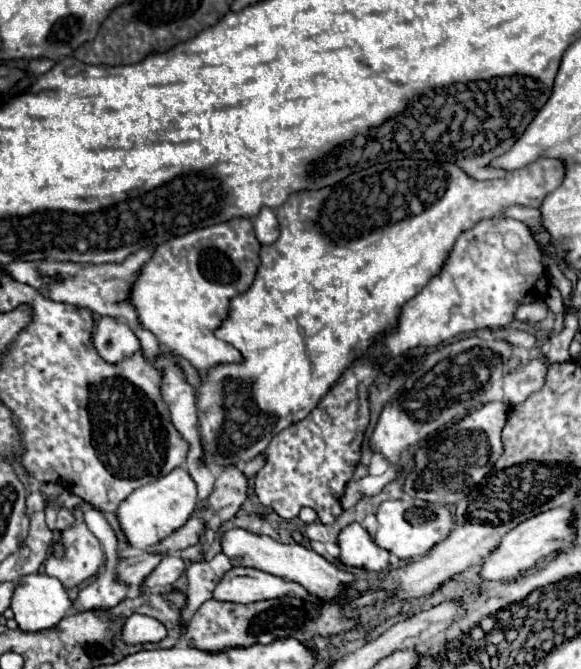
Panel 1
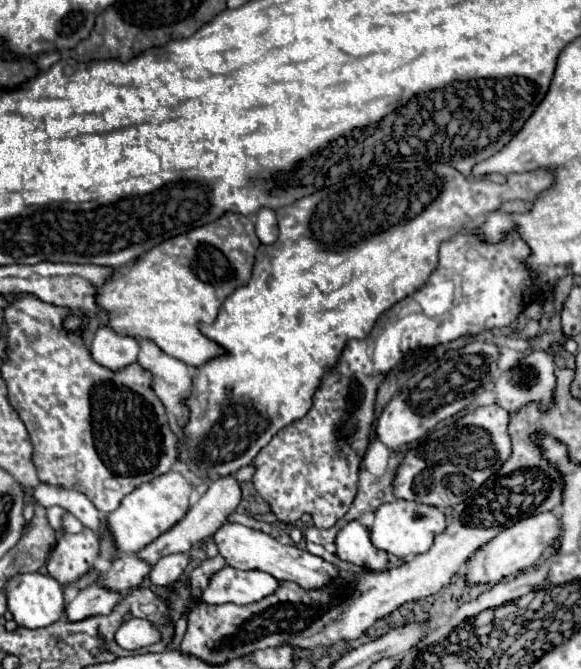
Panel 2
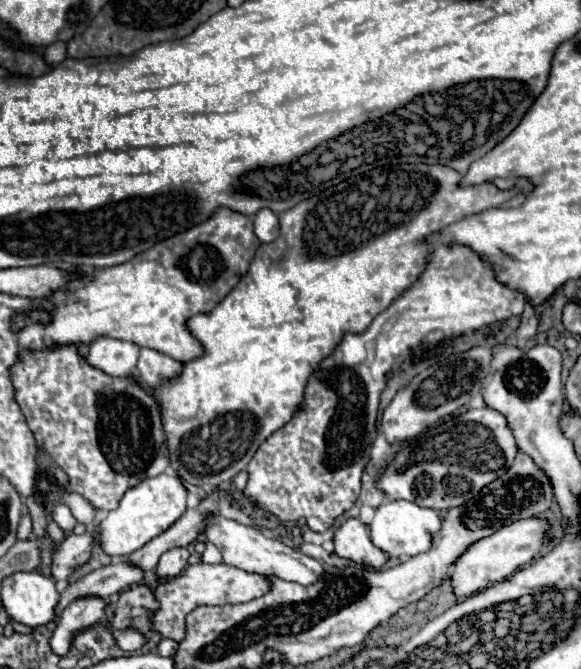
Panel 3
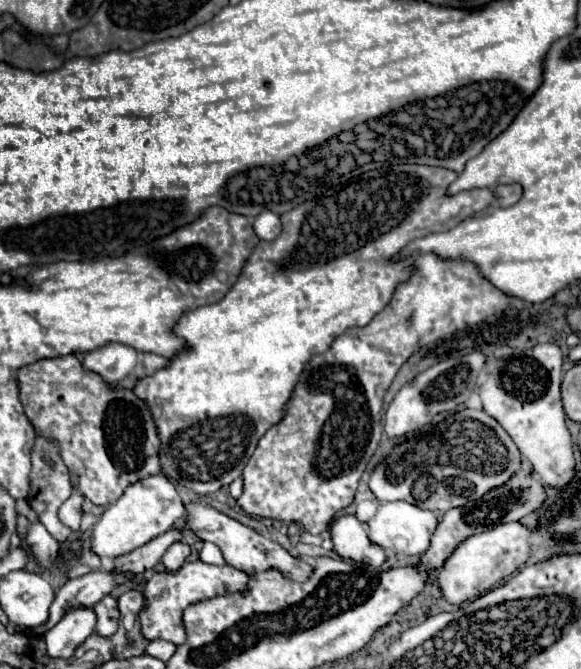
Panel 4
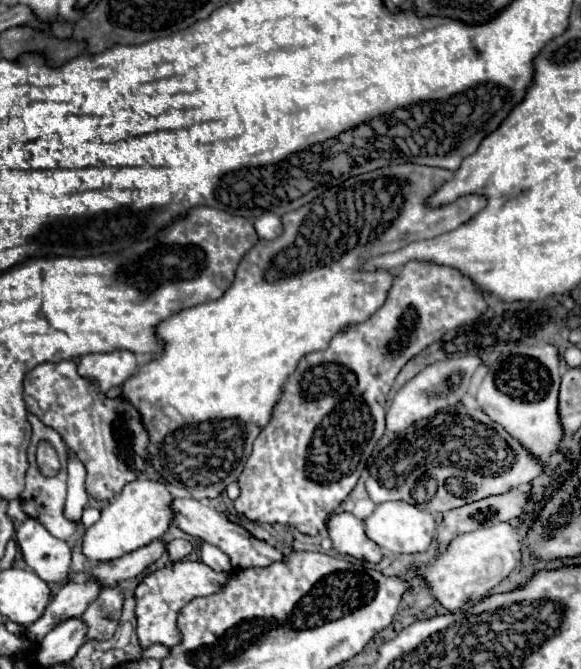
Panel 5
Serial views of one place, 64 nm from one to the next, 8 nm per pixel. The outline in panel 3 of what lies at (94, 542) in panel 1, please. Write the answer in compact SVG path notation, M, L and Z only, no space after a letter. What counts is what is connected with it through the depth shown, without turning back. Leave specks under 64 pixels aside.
M86 530L84 536L66 536L52 554L52 576L56 580L68 580L76 568L88 564L92 548L94 540L90 530Z

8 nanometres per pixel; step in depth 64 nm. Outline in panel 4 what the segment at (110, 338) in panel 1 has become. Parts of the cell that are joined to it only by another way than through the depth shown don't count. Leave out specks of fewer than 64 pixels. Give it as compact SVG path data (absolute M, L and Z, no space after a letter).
M108 342L96 350L90 350L82 360L84 368L100 374L108 384L118 384L126 378L138 362L138 352L132 346L120 342Z

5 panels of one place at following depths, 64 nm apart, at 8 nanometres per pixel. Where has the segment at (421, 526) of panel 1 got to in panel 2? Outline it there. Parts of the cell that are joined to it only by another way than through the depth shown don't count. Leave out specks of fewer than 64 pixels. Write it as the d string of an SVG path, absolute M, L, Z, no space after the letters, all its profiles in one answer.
M398 498L394 502L382 504L376 510L376 522L372 526L370 538L376 548L386 550L388 554L394 554L398 558L410 558L424 554L432 546L434 538L446 530L446 526L448 526L448 518L440 508Z

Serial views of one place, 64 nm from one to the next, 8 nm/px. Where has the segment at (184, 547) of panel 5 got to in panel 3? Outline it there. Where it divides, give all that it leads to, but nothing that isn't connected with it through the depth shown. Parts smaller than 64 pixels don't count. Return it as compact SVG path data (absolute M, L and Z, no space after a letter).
M172 548L168 550L158 566L156 566L156 576L158 580L170 580L182 574L182 570L188 566L188 550L186 548Z

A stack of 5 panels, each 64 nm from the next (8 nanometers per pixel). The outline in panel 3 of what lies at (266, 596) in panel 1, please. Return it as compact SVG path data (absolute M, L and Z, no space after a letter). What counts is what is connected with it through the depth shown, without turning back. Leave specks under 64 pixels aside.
M194 564L188 566L184 574L160 582L154 590L156 600L160 602L160 610L154 614L154 628L164 636L180 642L184 638L184 618L190 610L202 604L242 604L254 598L264 596L272 588L270 578L262 574L248 574L240 568L232 568L228 564Z

